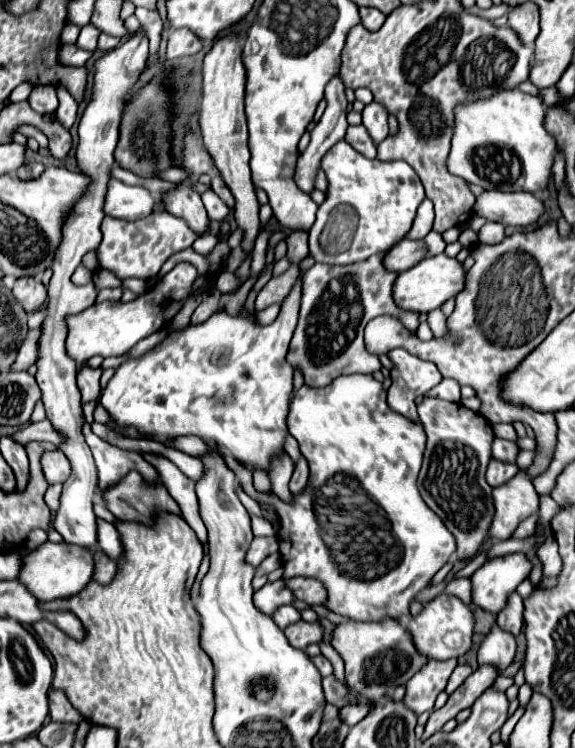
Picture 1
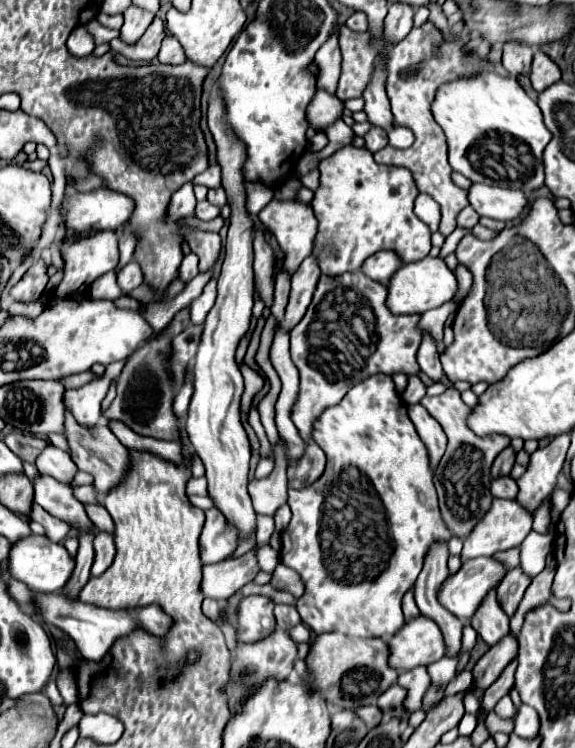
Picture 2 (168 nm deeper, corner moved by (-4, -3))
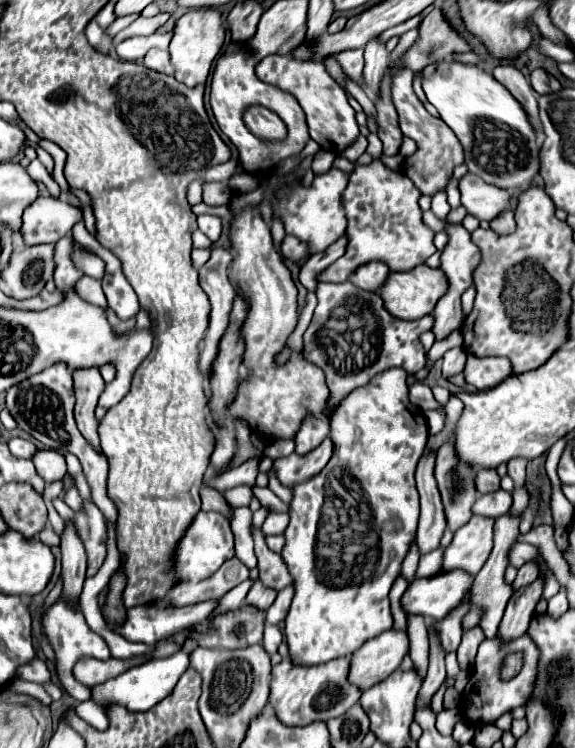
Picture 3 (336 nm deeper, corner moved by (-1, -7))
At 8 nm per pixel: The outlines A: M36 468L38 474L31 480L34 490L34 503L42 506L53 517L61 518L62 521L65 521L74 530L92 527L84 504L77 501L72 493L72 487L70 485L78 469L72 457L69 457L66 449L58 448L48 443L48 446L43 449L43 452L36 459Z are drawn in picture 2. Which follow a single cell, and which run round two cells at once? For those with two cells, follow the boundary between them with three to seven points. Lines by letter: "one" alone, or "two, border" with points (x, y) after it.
A: two, border (38, 473), (52, 476), (58, 481), (69, 485)

